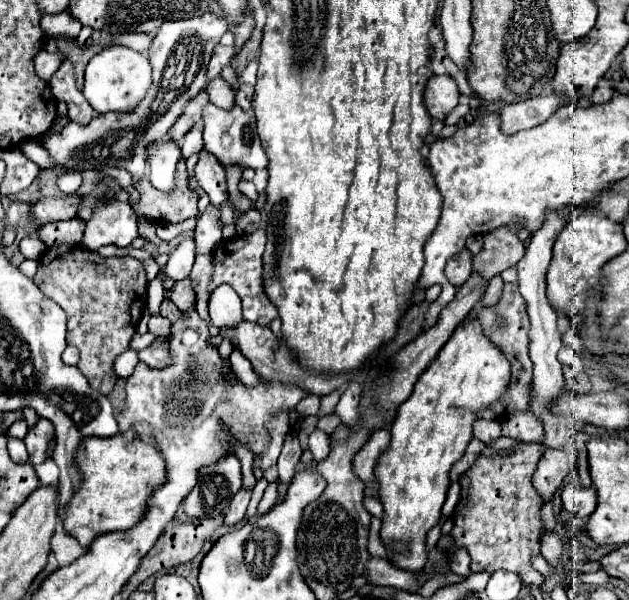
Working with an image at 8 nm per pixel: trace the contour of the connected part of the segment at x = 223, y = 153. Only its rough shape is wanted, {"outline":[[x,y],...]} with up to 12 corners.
{"outline":[[204,107],[204,149],[222,165],[268,167],[254,113]]}

